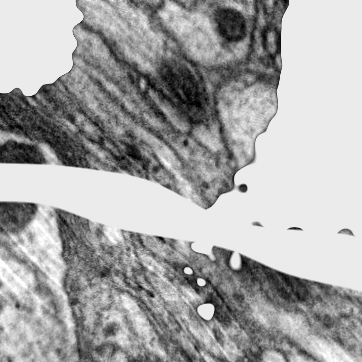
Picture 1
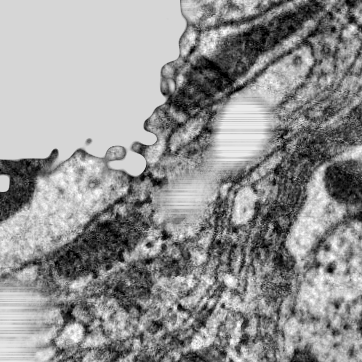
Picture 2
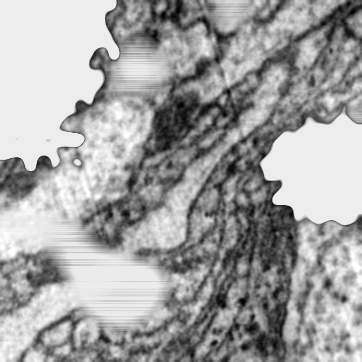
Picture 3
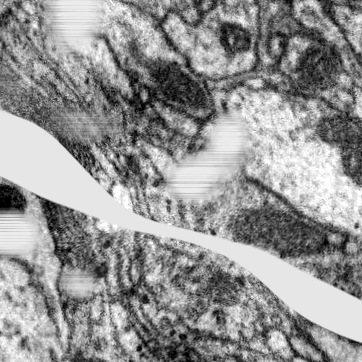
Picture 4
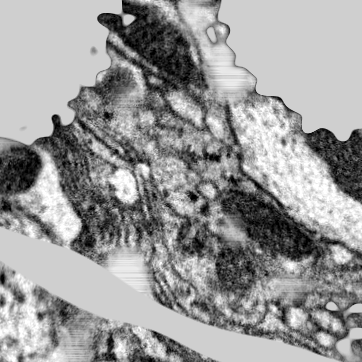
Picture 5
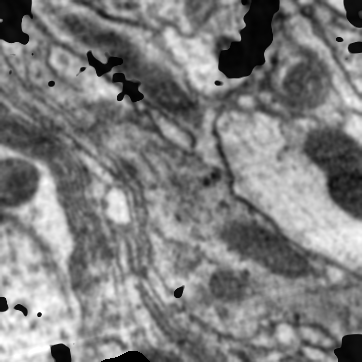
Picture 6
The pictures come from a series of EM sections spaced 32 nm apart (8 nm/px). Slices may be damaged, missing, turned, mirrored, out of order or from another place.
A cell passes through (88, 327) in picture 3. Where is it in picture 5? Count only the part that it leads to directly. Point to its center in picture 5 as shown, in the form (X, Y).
(299, 319)

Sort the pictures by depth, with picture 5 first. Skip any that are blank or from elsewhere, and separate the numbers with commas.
5, 2, 6, 4, 1, 3

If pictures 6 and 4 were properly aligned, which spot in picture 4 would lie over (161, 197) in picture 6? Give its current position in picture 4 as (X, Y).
(163, 193)

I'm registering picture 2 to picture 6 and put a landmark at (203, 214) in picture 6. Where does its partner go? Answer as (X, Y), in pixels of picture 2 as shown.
(158, 214)

